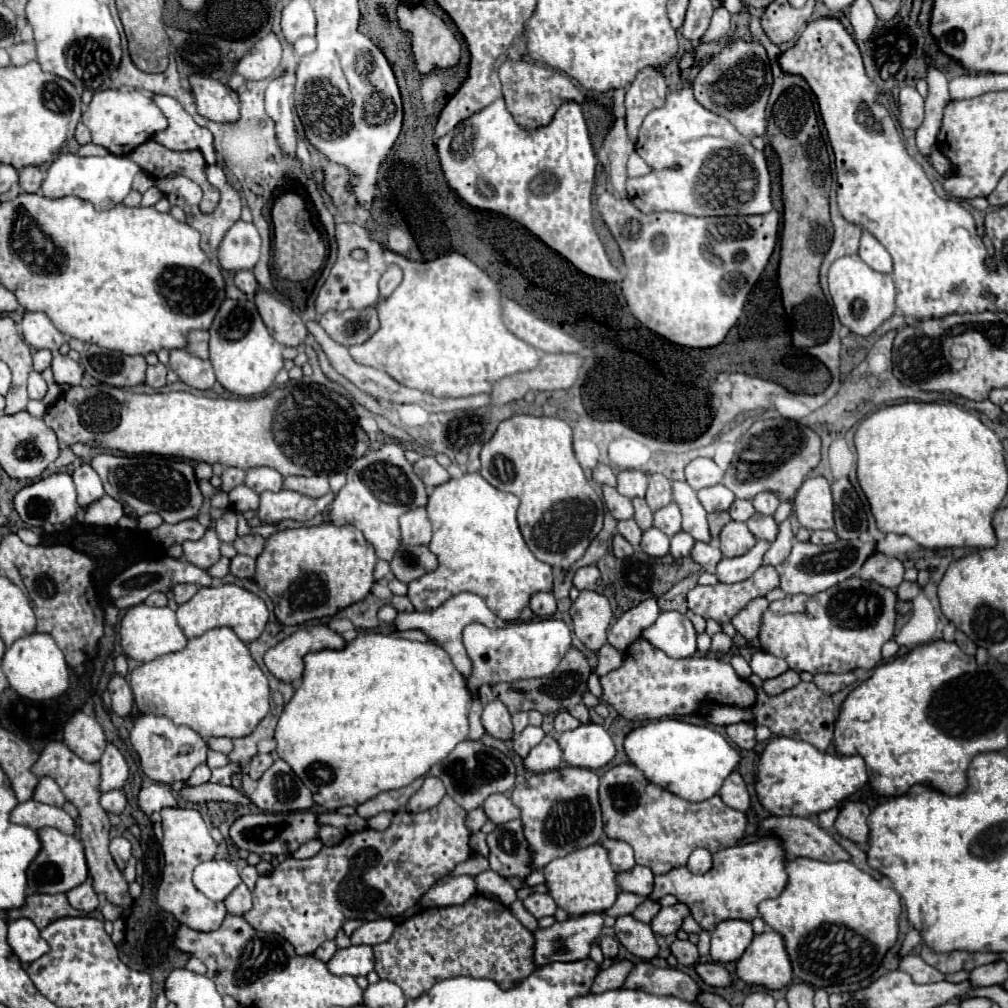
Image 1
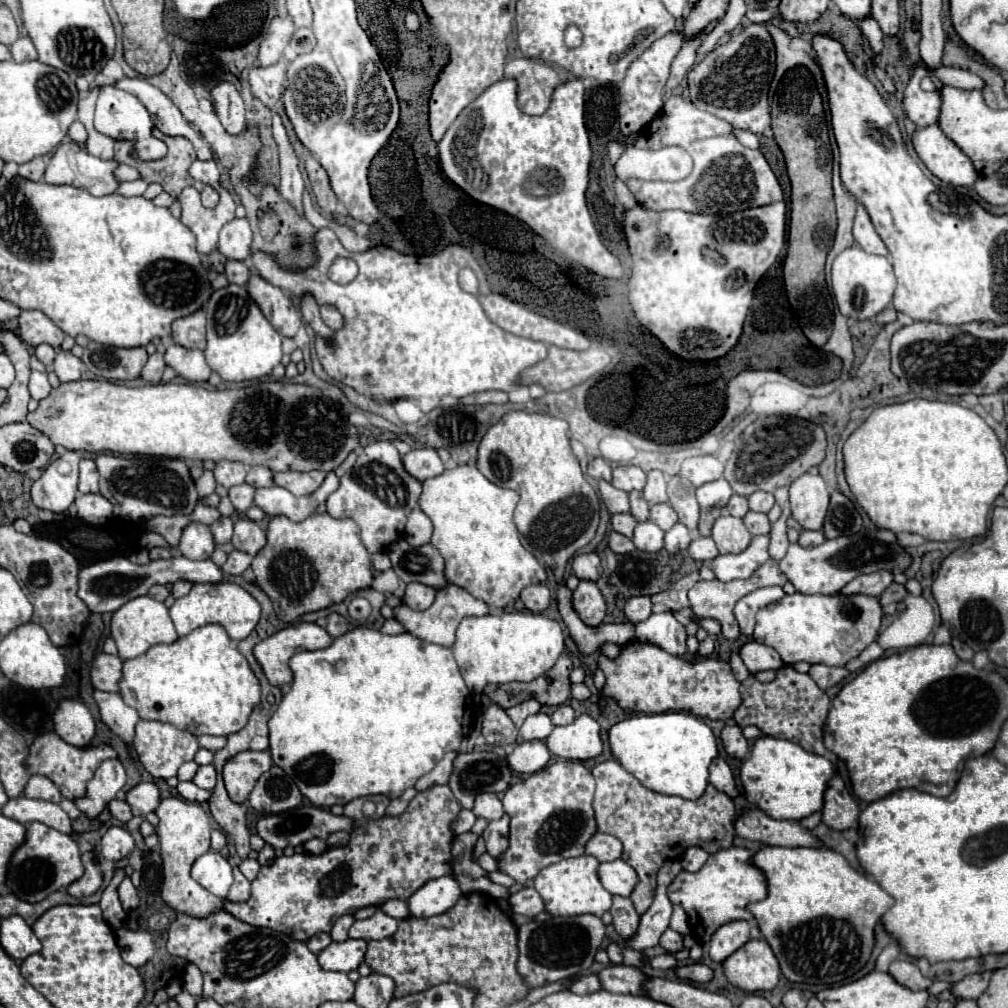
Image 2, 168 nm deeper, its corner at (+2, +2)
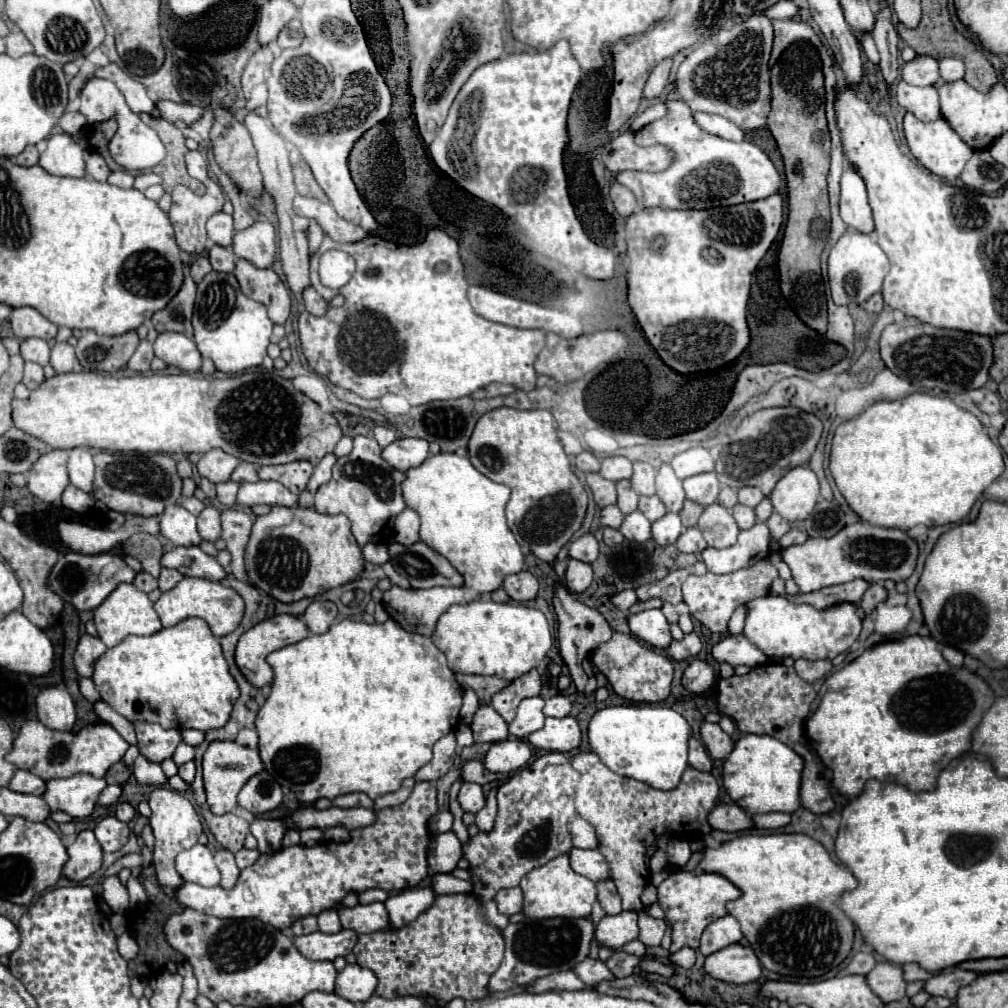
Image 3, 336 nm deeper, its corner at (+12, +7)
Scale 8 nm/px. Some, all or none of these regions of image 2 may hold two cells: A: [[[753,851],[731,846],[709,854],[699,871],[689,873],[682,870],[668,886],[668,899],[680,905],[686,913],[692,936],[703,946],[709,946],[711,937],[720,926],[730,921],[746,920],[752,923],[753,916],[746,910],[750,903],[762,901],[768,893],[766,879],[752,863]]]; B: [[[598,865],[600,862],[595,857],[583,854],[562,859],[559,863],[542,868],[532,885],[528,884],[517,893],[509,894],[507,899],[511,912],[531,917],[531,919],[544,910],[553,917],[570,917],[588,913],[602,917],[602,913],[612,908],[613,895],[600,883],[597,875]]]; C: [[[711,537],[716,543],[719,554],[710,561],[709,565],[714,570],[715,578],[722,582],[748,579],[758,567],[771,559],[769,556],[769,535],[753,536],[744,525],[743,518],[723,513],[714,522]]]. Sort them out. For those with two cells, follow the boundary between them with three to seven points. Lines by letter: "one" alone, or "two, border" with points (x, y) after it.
A: one
B: two, border (532, 884), (542, 899), (545, 909)
C: two, border (753, 536), (748, 544), (739, 552), (719, 554)

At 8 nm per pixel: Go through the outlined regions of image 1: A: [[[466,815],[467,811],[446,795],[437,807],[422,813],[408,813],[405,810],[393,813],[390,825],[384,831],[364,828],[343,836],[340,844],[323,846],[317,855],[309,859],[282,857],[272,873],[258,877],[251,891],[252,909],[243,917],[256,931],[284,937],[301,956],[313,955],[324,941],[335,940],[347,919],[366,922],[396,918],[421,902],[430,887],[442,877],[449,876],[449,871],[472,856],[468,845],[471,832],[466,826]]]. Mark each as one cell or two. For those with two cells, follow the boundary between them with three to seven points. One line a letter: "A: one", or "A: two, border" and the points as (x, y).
A: one

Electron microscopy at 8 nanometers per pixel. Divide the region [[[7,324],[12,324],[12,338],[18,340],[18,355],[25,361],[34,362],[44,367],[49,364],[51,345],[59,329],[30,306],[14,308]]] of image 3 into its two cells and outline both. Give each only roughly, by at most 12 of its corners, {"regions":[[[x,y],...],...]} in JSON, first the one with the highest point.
{"regions":[[[30,306],[14,308],[12,338],[54,342],[59,329]],[[42,338],[19,342],[18,355],[44,367],[49,364],[52,342]]]}

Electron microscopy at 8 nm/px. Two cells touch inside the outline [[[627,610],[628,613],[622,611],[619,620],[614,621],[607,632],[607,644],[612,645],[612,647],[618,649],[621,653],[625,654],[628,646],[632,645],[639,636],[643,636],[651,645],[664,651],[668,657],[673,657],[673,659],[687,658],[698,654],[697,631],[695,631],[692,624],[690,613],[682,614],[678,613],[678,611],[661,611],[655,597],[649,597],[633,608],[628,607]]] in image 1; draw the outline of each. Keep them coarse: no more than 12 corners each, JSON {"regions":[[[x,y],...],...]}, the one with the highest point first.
{"regions":[[[655,597],[627,610],[607,632],[607,644],[623,654],[656,623]],[[661,611],[641,636],[673,659],[698,654],[690,613]]]}

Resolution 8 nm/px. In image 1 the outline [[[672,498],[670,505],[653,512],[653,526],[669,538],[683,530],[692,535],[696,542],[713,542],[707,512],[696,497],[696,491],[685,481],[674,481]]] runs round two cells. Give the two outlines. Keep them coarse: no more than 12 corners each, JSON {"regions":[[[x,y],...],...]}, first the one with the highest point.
{"regions":[[[674,481],[672,498],[682,530],[696,542],[713,542],[707,512],[696,491]],[[672,502],[653,512],[653,526],[669,538],[682,530]]]}

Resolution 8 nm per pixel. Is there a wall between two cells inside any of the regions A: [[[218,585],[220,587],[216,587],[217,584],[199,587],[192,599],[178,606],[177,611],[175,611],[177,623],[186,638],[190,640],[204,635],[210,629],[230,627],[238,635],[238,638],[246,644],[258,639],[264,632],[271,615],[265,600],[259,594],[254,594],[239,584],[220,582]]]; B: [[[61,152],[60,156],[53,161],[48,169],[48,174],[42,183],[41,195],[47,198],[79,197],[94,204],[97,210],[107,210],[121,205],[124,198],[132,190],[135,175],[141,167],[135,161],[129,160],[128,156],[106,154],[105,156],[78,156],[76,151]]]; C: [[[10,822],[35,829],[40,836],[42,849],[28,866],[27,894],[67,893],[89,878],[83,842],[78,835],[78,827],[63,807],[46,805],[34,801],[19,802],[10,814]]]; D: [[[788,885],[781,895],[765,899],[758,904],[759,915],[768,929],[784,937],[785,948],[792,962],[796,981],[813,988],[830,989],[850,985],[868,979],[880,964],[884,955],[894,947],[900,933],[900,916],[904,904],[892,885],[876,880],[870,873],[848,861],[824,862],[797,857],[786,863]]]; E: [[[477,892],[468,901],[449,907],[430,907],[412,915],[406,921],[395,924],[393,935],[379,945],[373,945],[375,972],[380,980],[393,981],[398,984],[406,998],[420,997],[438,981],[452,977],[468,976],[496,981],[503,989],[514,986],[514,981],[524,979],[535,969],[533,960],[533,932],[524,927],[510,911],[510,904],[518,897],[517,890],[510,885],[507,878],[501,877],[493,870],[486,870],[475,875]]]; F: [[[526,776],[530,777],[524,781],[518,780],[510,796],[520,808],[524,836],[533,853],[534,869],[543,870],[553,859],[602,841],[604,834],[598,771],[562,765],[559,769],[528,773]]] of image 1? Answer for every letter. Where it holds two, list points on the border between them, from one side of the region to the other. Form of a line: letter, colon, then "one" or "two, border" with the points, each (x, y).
A: one
B: one
C: two, border (37, 832), (43, 826), (53, 826), (67, 834), (75, 834)
D: one
E: two, border (477, 892), (486, 897), (495, 898), (508, 906)
F: one

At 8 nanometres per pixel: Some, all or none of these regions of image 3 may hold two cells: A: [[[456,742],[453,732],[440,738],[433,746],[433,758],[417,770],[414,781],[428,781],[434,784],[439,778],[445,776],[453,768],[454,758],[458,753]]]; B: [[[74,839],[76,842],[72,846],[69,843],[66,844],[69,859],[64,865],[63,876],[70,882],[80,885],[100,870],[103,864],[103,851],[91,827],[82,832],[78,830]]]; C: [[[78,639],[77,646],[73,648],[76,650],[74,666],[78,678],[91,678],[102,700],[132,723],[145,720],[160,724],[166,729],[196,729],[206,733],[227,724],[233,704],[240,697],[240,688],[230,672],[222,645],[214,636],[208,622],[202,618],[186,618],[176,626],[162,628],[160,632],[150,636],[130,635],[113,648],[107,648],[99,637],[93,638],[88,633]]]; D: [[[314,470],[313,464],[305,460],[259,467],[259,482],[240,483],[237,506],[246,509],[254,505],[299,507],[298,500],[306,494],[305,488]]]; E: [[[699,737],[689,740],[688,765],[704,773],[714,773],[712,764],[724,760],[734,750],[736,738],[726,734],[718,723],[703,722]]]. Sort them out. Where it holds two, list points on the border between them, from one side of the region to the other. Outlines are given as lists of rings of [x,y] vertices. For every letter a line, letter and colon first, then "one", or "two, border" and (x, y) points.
A: one
B: one
C: two, border (107, 648), (95, 662), (91, 677)
D: two, border (260, 479), (280, 481), (293, 493), (300, 496)
E: two, border (700, 738), (707, 753), (715, 760)

